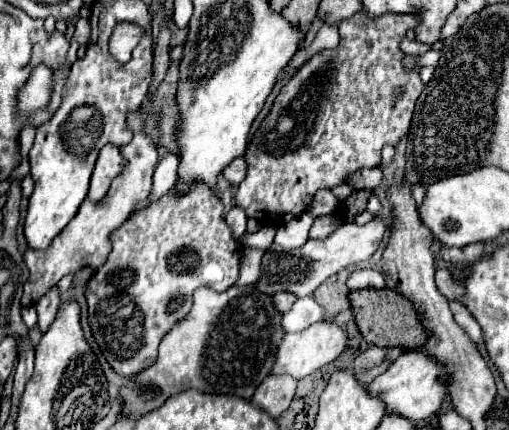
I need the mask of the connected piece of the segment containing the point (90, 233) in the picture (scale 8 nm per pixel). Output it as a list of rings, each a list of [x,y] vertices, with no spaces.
[[[143,111],[129,115],[129,127],[133,127],[135,137],[129,145],[121,147],[121,153],[127,157],[127,167],[117,179],[113,179],[109,193],[99,203],[83,203],[77,219],[73,219],[73,223],[69,223],[69,227],[65,227],[65,231],[61,231],[61,235],[57,235],[57,239],[53,239],[53,243],[45,251],[43,249],[27,249],[25,251],[25,265],[31,273],[31,277],[27,279],[25,291],[21,297],[23,307],[35,305],[53,285],[57,285],[61,281],[61,277],[65,277],[69,273],[77,273],[87,265],[99,269],[111,251],[109,235],[115,229],[119,229],[129,219],[133,209],[137,209],[147,199],[147,195],[151,191],[155,163],[157,163],[157,147],[143,133],[143,127],[145,127]]]

